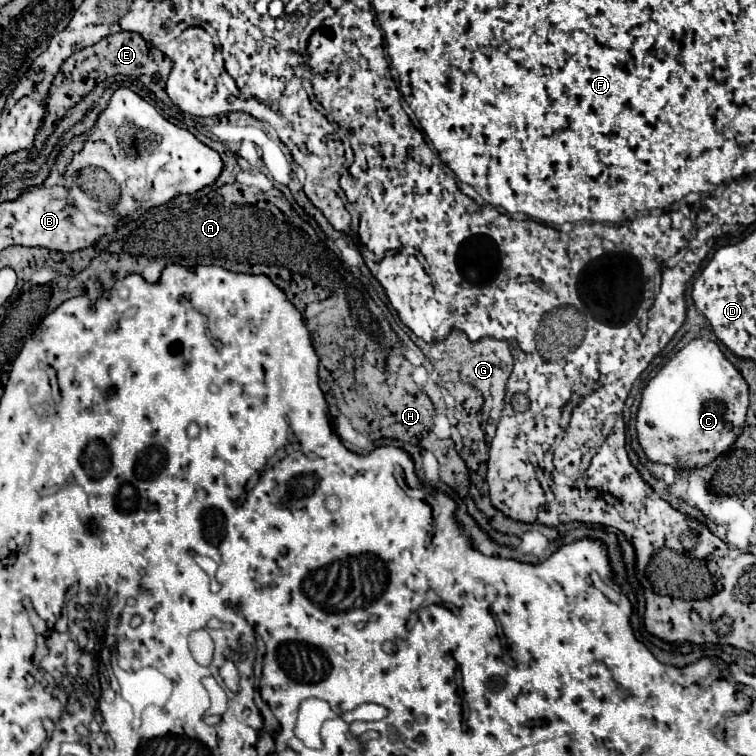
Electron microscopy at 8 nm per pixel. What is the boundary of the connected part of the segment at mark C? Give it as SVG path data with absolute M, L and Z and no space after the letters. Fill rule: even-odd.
M693 340L681 348L645 386L637 412L637 440L649 462L669 464L679 468L703 468L717 456L727 452L743 430L745 412L749 404L749 392L743 376L723 356L719 346L711 340Z

